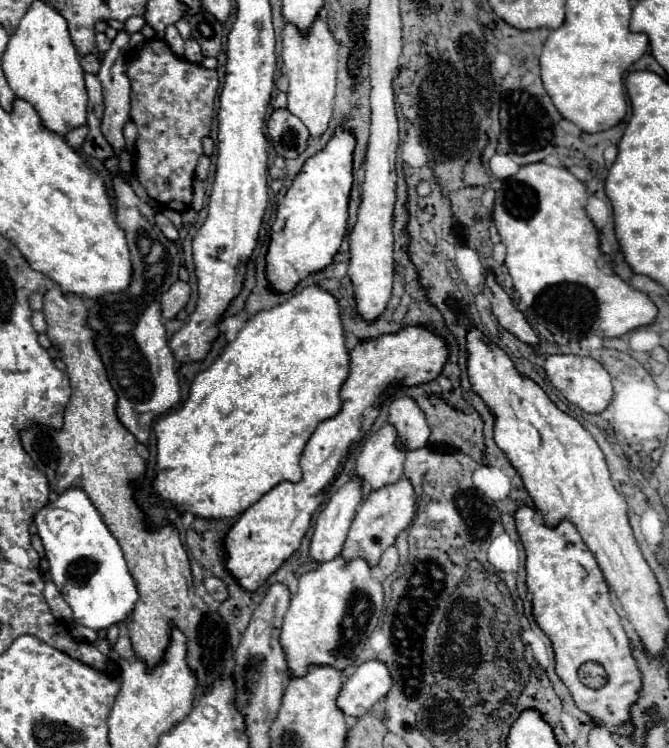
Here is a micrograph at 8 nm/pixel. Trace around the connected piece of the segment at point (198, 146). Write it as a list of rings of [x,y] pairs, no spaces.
[[[148,39],[142,45],[142,51],[128,57],[128,77],[132,85],[132,121],[138,127],[136,139],[136,177],[146,187],[148,195],[158,201],[162,207],[186,211],[192,201],[192,179],[198,157],[202,155],[202,137],[210,133],[216,89],[220,87],[218,73],[214,69],[202,69],[196,63],[178,59],[166,45],[164,39]]]

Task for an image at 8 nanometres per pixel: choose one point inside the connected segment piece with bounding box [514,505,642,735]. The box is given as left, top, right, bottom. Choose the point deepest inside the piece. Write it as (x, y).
(570, 602)

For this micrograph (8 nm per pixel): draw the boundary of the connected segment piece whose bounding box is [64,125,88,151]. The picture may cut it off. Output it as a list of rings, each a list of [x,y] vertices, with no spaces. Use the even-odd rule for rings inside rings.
[[[84,125],[84,127],[80,127],[80,129],[68,131],[68,135],[66,135],[64,139],[66,139],[66,143],[68,143],[74,151],[80,151],[80,147],[82,147],[82,143],[84,143],[84,139],[86,139],[86,133],[88,133],[88,127]]]

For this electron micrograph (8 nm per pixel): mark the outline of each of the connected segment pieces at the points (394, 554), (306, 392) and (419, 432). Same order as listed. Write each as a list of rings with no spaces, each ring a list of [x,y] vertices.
[[[392,545],[392,547],[388,547],[388,549],[382,553],[382,559],[380,559],[378,567],[380,567],[380,571],[382,571],[384,575],[390,575],[390,573],[394,573],[396,565],[398,565],[398,551],[396,551],[396,547]]]
[[[310,285],[306,289],[302,289],[298,295],[294,295],[292,299],[288,299],[282,305],[276,305],[270,311],[260,311],[254,317],[248,319],[248,323],[238,331],[236,339],[232,343],[226,345],[226,349],[222,351],[222,355],[202,373],[196,375],[196,379],[192,381],[190,387],[190,395],[186,399],[186,403],[160,417],[154,423],[154,433],[156,433],[156,467],[154,467],[154,477],[152,477],[152,491],[162,499],[168,501],[178,513],[192,513],[194,517],[200,519],[208,519],[208,521],[218,521],[218,519],[234,519],[238,517],[242,511],[246,511],[250,505],[254,505],[264,493],[268,493],[272,487],[276,487],[282,481],[290,481],[290,483],[298,483],[302,479],[302,471],[300,471],[300,455],[304,451],[306,441],[310,439],[310,435],[314,433],[314,429],[318,427],[318,423],[334,417],[340,411],[340,387],[348,377],[348,349],[344,345],[344,329],[342,329],[342,321],[340,321],[340,311],[338,311],[338,303],[336,299],[322,291],[316,285]]]
[[[400,397],[392,401],[388,421],[396,427],[398,443],[402,443],[406,451],[416,451],[429,444],[430,429],[414,399]]]

